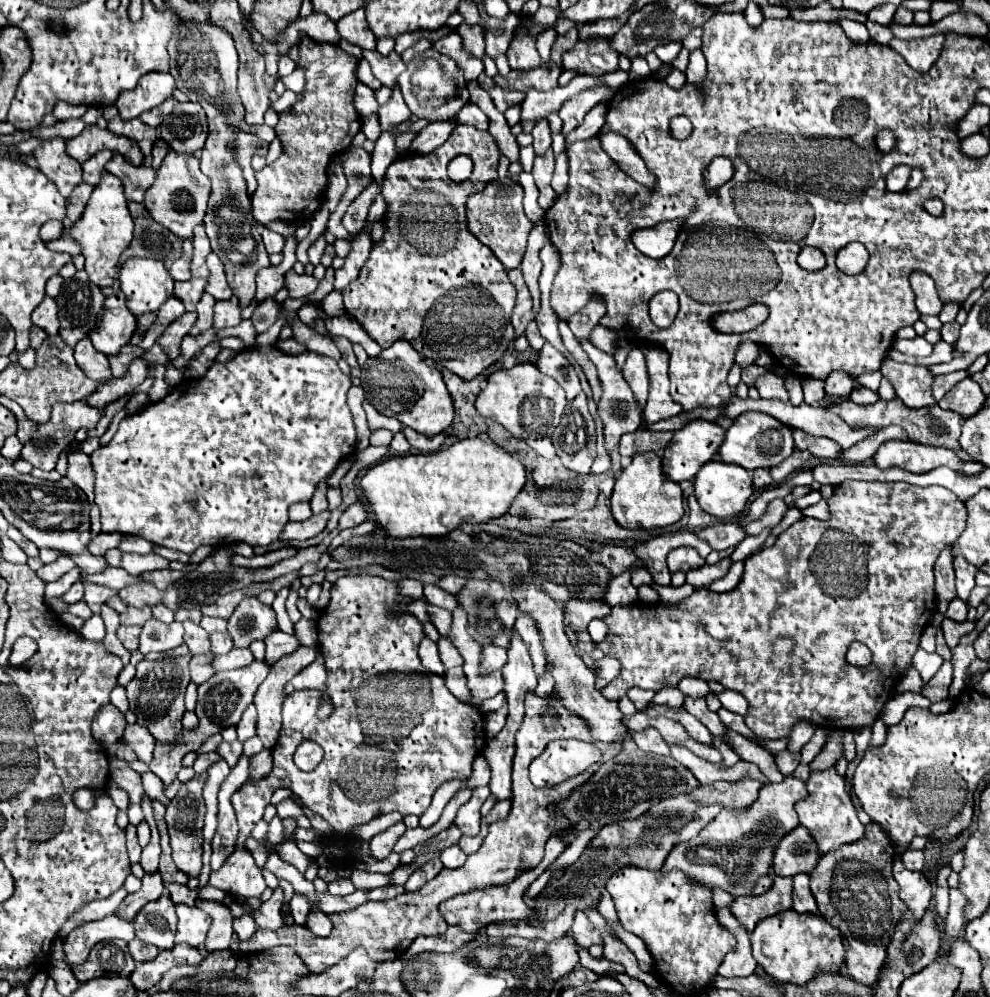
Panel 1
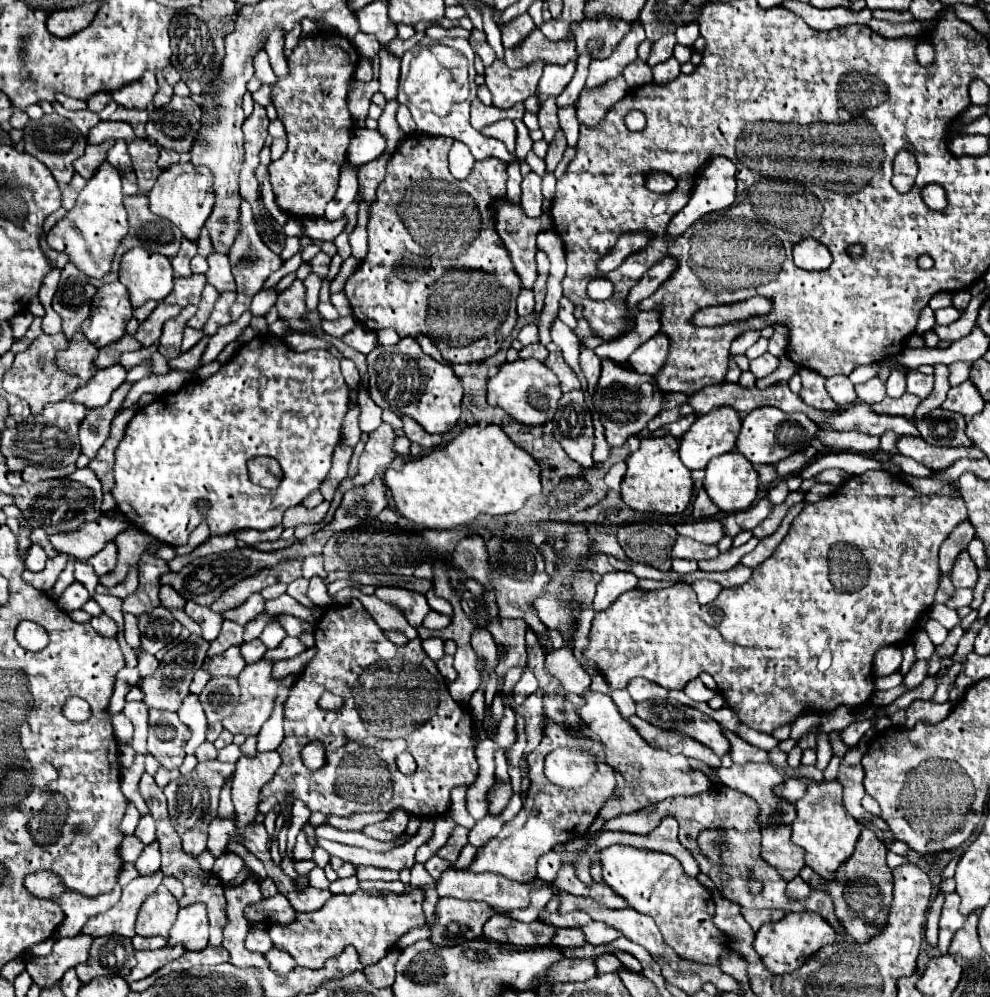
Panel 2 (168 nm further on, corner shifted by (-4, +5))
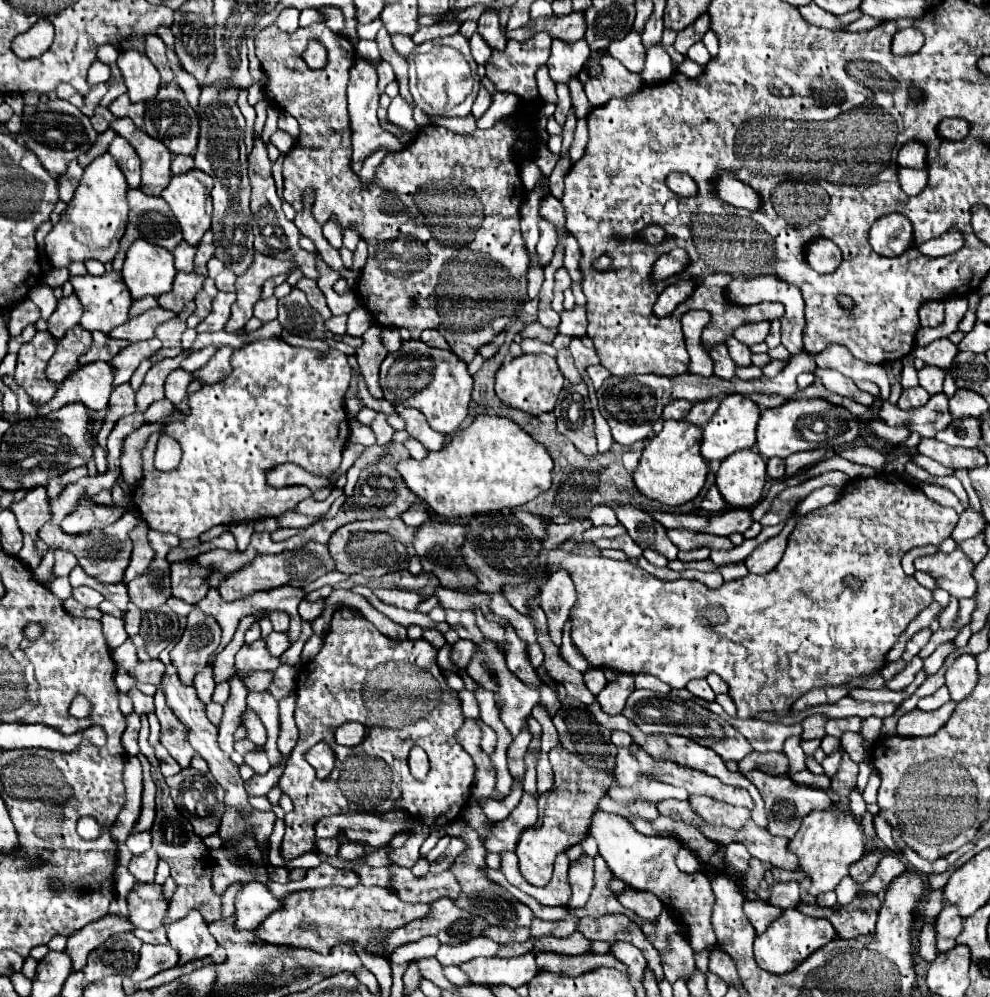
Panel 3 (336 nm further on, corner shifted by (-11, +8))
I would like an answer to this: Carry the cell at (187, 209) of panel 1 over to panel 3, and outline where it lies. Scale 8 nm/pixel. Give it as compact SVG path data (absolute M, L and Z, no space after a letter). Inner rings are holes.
M192 169L190 173L174 175L170 185L162 191L162 197L178 219L188 245L196 247L202 241L202 235L210 229L212 187L214 179L210 175Z

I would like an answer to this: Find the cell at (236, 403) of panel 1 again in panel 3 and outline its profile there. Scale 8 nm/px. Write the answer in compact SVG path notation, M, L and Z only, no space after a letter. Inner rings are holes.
M262 339L234 351L234 371L216 385L206 385L190 395L190 415L186 421L170 423L164 433L176 439L182 447L182 461L172 471L158 471L154 467L154 451L160 433L150 435L144 457L144 479L136 485L132 501L140 517L150 529L174 533L180 539L200 537L214 525L228 525L236 521L258 521L276 517L294 509L312 491L304 485L290 485L284 489L270 487L266 473L282 463L294 463L312 475L332 477L342 459L342 449L350 435L348 415L344 411L344 395L348 391L352 369L344 353L330 349L328 353L292 347L282 339Z

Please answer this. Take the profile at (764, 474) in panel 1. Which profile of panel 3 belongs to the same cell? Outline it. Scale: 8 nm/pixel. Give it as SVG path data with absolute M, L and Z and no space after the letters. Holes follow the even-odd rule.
M780 457L768 459L768 477L770 479L784 479L784 461Z

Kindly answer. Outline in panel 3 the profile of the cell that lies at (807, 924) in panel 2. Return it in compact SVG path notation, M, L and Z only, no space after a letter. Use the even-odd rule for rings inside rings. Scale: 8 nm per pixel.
M786 909L762 935L756 937L754 959L764 971L782 975L796 969L808 955L812 955L816 949L830 943L834 937L836 937L836 931L832 923L828 923L828 919L814 919L800 913L798 909Z

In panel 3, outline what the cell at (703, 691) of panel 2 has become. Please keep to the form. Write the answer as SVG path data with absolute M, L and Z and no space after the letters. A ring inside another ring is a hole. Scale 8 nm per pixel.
M694 679L694 681L690 681L688 685L686 685L686 689L692 693L692 695L696 695L696 697L700 697L700 699L704 699L704 701L714 701L714 691L710 689L710 685L706 683L706 679Z

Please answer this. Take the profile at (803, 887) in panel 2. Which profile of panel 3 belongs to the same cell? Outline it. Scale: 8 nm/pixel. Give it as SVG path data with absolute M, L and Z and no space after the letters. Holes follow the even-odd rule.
M796 881L788 883L774 883L770 889L768 903L780 909L794 909L800 903L800 887Z

